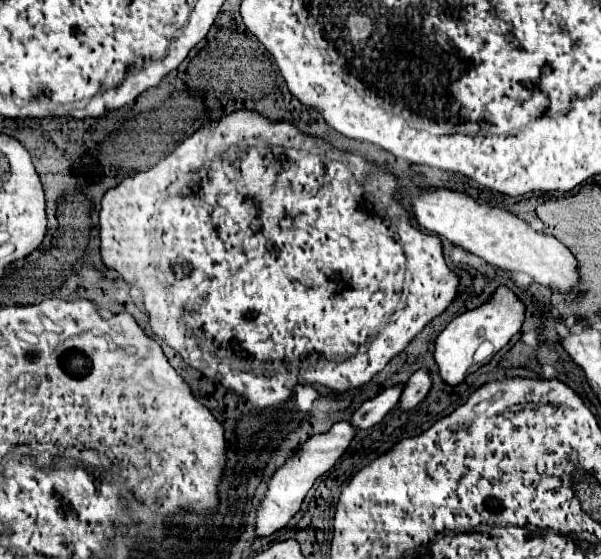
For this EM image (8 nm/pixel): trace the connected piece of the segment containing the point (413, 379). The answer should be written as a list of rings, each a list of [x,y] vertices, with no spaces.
[[[421,367],[419,371],[415,371],[409,377],[409,381],[405,385],[405,391],[401,395],[399,409],[409,411],[409,409],[417,407],[425,399],[425,395],[427,395],[429,389],[431,389],[431,371],[427,367]]]

